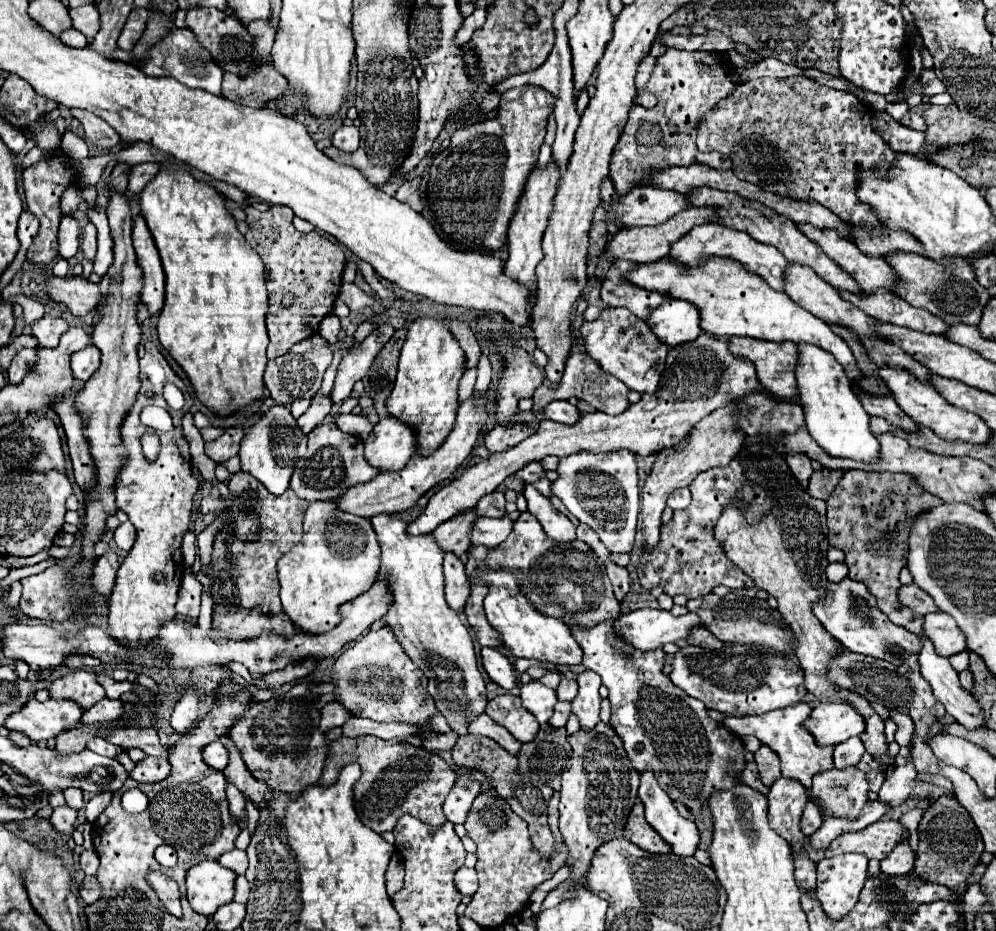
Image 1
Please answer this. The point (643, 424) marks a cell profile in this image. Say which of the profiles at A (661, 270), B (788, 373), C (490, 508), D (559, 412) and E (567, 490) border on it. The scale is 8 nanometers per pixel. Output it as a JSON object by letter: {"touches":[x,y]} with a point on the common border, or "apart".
{"A":{"touches":[715,334]},"B":{"touches":[748,360]},"C":{"touches":[482,496]},"D":{"touches":[562,422]},"E":{"touches":[601,452]}}

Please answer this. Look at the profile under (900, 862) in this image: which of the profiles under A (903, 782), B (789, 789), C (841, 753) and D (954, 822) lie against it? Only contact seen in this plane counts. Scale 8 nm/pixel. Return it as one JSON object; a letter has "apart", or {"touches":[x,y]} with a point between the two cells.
{"A":"apart","B":"apart","C":"apart","D":{"touches":[913,863]}}

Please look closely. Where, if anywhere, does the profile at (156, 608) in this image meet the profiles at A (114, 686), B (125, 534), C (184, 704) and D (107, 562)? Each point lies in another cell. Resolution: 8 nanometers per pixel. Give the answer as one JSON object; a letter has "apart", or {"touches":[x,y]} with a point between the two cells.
{"A":"apart","B":{"touches":[135,534]},"C":"apart","D":{"touches":[114,579]}}

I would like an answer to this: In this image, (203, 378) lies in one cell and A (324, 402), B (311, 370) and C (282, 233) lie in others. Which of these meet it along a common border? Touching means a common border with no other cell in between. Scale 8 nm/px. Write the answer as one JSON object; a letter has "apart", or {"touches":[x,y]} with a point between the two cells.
{"A":"apart","B":{"touches":[263,372]},"C":{"touches":[266,290]}}

